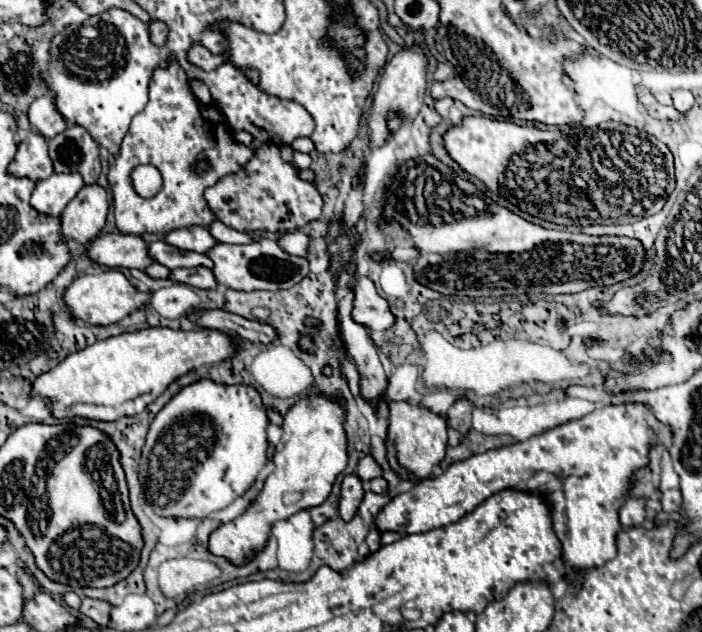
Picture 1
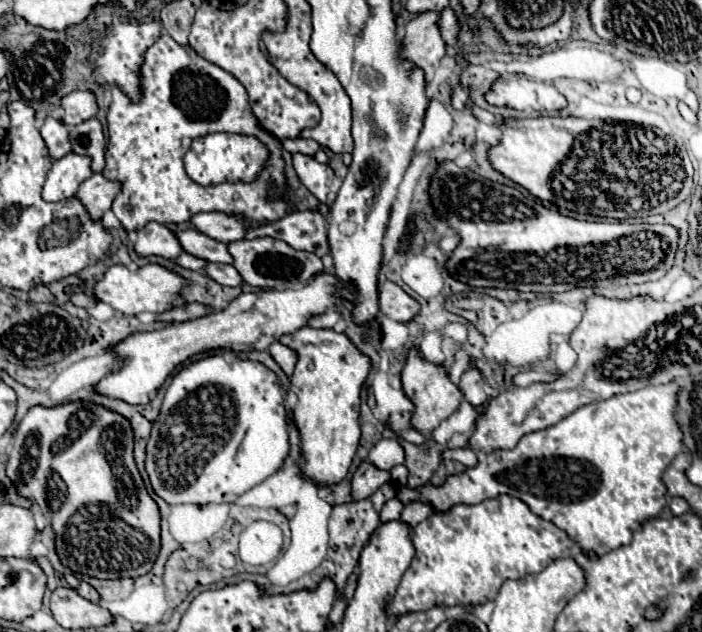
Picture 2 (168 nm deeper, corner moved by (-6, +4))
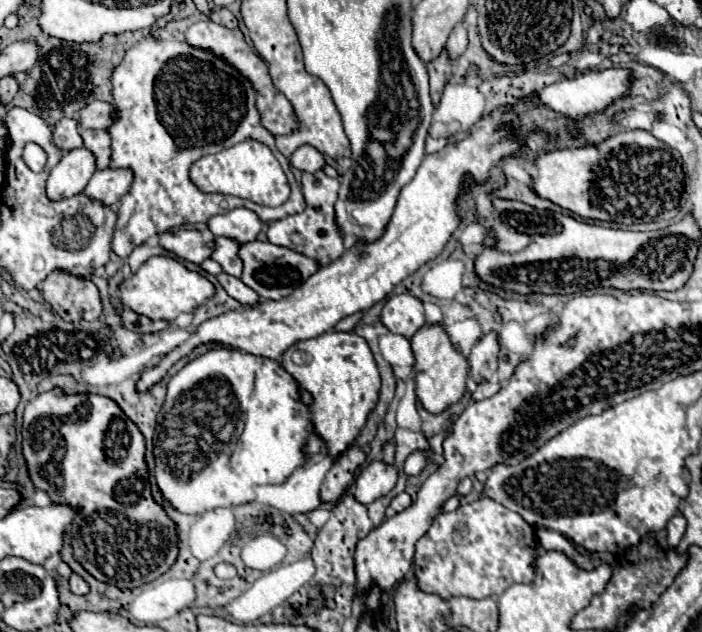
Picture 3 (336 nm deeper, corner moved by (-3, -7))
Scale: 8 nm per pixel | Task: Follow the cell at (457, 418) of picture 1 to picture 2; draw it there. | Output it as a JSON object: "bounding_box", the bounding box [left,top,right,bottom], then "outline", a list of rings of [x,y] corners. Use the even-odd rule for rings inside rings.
{"bounding_box":[459,366,487,406],"outline":[[[469,366],[469,368],[463,372],[461,382],[459,382],[459,388],[461,388],[461,392],[463,392],[463,398],[469,400],[473,406],[485,404],[487,394],[483,392],[483,384],[485,384],[483,374],[481,374],[475,366]]]}

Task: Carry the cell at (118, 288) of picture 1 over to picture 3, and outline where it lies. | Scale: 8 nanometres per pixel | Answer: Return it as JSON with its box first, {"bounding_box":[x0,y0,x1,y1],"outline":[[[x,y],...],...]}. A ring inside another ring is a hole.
{"bounding_box":[120,257,214,319],"outline":[[[150,257],[136,275],[124,279],[120,285],[120,305],[136,311],[138,315],[146,315],[148,319],[176,319],[180,313],[194,311],[196,305],[210,299],[214,295],[214,285],[204,279],[200,273],[188,271],[176,259],[170,257]]]}

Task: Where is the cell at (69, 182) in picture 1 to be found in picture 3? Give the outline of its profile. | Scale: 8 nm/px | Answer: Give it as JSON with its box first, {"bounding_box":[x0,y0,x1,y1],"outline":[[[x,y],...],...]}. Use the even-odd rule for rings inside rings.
{"bounding_box":[46,147,96,201],"outline":[[[80,147],[64,153],[60,163],[50,171],[46,181],[46,193],[52,201],[68,199],[84,191],[96,171],[94,155]]]}

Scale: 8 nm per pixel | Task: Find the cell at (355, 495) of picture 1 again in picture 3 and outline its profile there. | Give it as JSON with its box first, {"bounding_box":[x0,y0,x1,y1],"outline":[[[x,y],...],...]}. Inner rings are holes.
{"bounding_box":[352,459,398,505],"outline":[[[374,459],[356,477],[352,493],[354,493],[354,497],[356,497],[358,503],[364,503],[364,505],[372,503],[372,501],[388,495],[394,489],[396,477],[398,477],[396,467],[386,465],[380,459]]]}

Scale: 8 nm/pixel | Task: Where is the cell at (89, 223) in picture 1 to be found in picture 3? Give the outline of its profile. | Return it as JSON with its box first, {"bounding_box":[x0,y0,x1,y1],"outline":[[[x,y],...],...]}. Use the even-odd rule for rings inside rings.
{"bounding_box":[84,169,132,207],"outline":[[[104,169],[96,171],[84,189],[84,195],[92,201],[100,201],[108,207],[116,207],[120,197],[128,193],[132,185],[132,171],[128,169]]]}

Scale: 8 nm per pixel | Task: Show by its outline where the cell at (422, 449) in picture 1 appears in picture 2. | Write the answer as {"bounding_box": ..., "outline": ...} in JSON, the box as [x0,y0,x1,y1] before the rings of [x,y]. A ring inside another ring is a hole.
{"bounding_box":[403,348,463,430],"outline":[[[411,348],[409,356],[407,356],[407,364],[403,368],[403,390],[405,394],[411,398],[411,402],[415,404],[415,412],[413,412],[413,428],[417,430],[433,430],[435,426],[439,426],[439,422],[447,416],[451,416],[457,408],[459,402],[463,398],[461,390],[457,384],[453,384],[453,380],[449,378],[447,370],[443,364],[433,364],[429,360],[425,360],[419,354],[419,348]]]}

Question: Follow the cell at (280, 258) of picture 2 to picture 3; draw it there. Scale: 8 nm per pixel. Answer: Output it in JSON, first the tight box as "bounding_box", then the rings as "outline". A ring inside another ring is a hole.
{"bounding_box":[238,239,318,299],"outline":[[[258,239],[242,245],[240,251],[238,251],[238,257],[244,263],[242,277],[240,277],[242,283],[246,283],[250,289],[254,289],[264,299],[282,299],[282,297],[290,295],[312,273],[318,271],[316,261],[312,261],[312,259],[308,259],[308,257],[292,251],[292,249],[278,247],[278,245],[272,245],[268,241],[258,241]]]}

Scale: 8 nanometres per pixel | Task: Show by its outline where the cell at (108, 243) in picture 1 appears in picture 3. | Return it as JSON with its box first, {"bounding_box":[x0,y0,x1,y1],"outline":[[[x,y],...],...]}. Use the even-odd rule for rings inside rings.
{"bounding_box":[158,231,212,263],"outline":[[[166,231],[158,237],[158,245],[166,251],[170,251],[174,257],[190,263],[202,263],[204,259],[210,257],[212,243],[204,241],[198,231]]]}

